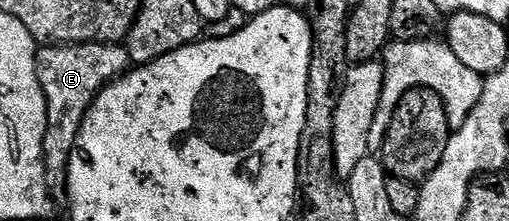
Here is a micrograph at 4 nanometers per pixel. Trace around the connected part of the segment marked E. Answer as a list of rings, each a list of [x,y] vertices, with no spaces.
[[[46,44],[37,47],[36,69],[46,98],[44,168],[53,185],[65,183],[78,130],[99,92],[133,67],[127,47],[119,44]]]

